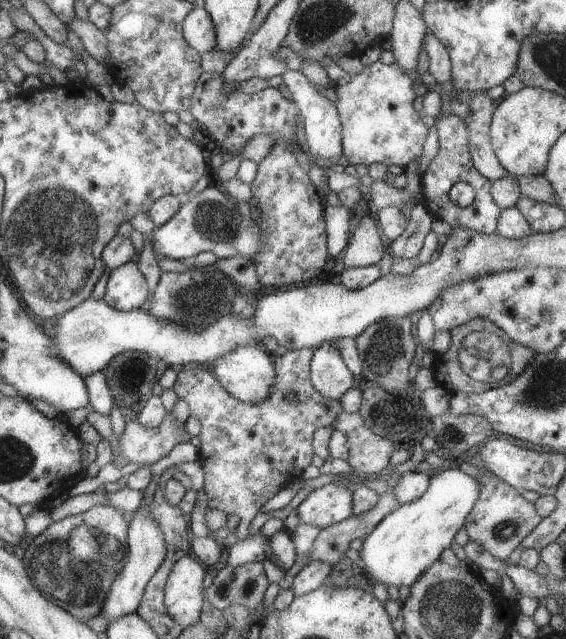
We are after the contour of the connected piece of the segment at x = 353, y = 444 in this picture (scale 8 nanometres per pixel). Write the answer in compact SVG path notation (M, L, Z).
M364 425L346 434L349 467L360 474L379 474L390 463L390 455L396 450L393 444L376 436Z

